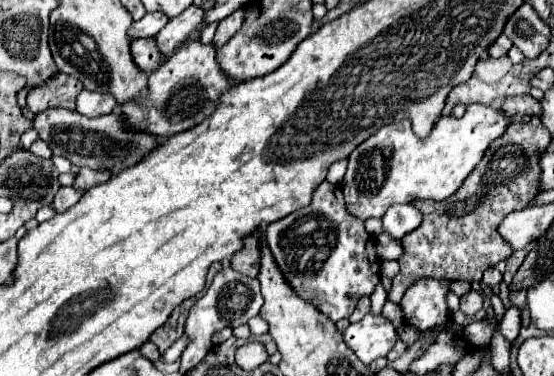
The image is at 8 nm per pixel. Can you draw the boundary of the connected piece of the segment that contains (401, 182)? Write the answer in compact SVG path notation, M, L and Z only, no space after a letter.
M470 105L462 119L452 115L440 117L426 139L412 135L410 123L382 127L350 153L348 171L342 181L348 213L366 221L370 217L384 217L386 209L394 203L410 203L414 199L448 199L480 163L492 139L506 131L508 121L510 119L496 107Z

